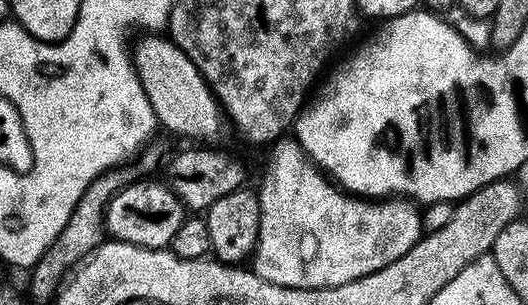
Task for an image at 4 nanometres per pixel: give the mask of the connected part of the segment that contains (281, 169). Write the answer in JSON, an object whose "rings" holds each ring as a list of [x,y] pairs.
{"rings":[[[281,139],[276,142],[269,150],[269,166],[265,169],[265,178],[261,181],[259,188],[259,200],[261,202],[261,218],[259,219],[259,235],[257,245],[251,254],[251,271],[259,279],[267,283],[275,283],[279,287],[295,287],[296,289],[322,289],[323,287],[339,287],[343,283],[351,283],[360,277],[371,275],[407,255],[411,247],[421,240],[422,230],[422,210],[409,199],[366,199],[356,195],[350,195],[346,190],[338,187],[322,170],[313,164],[305,152],[301,150],[301,145],[295,139]]]}

